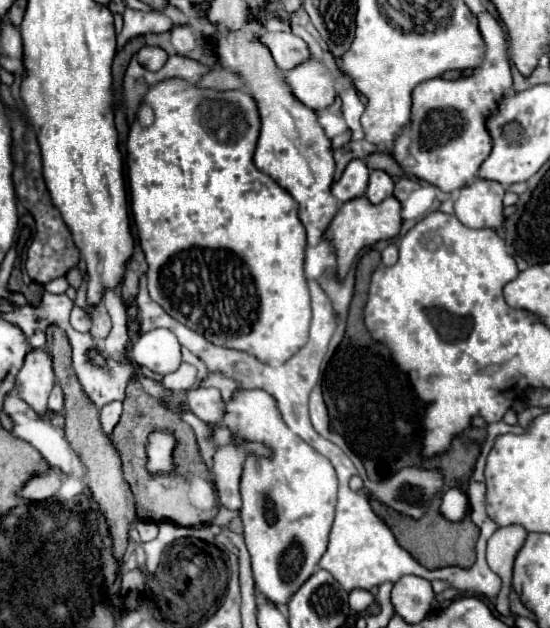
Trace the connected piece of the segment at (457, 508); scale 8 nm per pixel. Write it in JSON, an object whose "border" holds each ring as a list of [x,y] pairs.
{"border":[[[450,487],[444,495],[442,495],[442,503],[440,503],[440,515],[452,523],[462,521],[468,515],[468,497],[464,491],[460,491],[458,487]]]}

